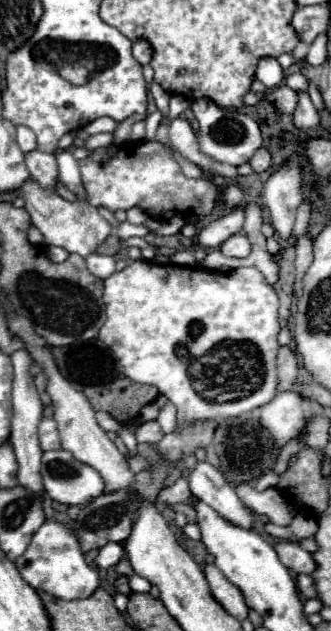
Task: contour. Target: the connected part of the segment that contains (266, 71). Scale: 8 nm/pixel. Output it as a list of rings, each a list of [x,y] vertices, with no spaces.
[[[264,57],[258,63],[256,79],[262,81],[266,87],[278,87],[284,79],[284,69],[280,67],[280,63],[274,57]]]

